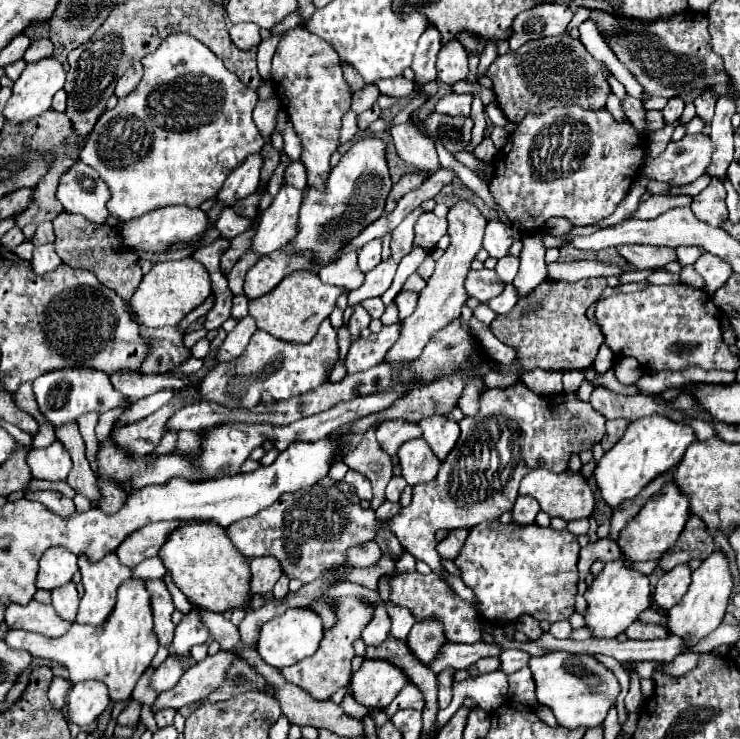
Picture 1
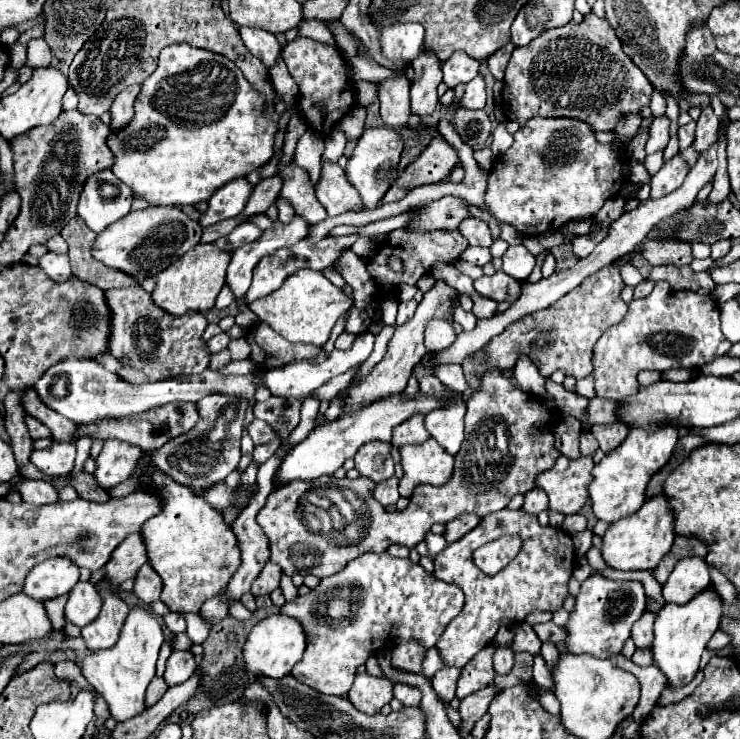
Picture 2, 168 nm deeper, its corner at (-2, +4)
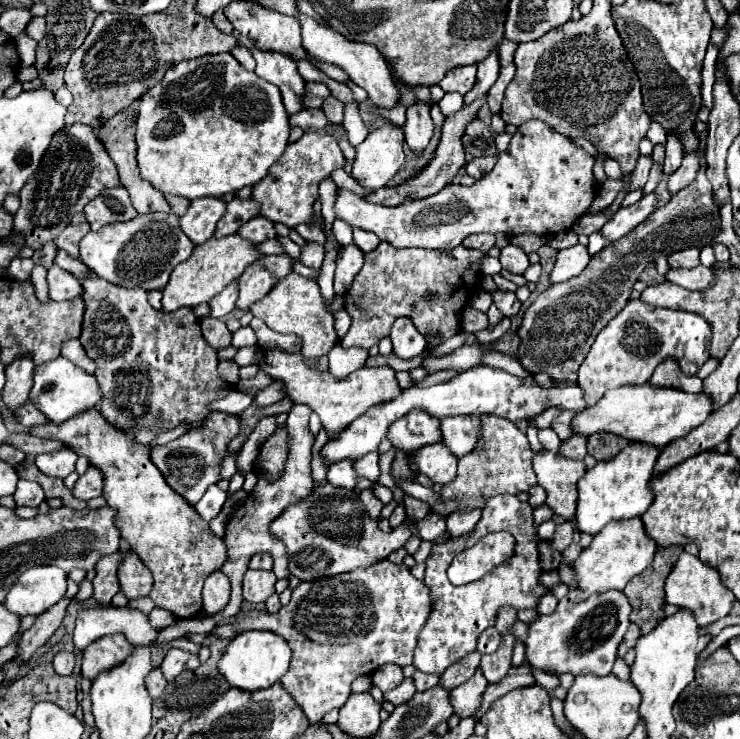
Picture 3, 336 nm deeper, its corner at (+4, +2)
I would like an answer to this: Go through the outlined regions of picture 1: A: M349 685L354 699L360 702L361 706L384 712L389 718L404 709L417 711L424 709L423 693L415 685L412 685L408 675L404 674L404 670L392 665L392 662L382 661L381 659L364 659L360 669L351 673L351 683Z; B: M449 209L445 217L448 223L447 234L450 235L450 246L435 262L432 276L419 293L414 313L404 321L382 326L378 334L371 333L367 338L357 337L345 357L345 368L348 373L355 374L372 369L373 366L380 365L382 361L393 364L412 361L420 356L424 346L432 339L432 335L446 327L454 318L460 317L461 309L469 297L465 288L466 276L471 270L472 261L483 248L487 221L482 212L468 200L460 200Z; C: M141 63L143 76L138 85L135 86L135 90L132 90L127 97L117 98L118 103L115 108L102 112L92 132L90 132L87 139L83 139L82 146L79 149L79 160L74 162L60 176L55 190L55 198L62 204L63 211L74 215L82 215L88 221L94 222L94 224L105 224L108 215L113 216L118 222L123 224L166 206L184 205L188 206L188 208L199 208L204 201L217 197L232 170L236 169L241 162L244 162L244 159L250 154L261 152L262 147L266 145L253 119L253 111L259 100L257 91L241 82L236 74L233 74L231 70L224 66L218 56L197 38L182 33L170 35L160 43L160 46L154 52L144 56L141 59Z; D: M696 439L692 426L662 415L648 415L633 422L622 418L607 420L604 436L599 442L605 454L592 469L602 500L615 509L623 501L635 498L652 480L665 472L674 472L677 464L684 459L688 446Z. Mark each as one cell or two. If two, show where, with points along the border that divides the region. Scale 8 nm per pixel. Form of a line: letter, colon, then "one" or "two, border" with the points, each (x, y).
A: two, border (409, 681), (387, 705), (369, 707)
B: two, border (401, 321), (399, 336), (385, 354), (385, 360)
C: two, border (79, 160), (87, 163), (105, 183), (110, 194), (106, 203), (106, 209), (109, 214)
D: two, border (629, 422), (619, 440), (610, 449), (605, 451)

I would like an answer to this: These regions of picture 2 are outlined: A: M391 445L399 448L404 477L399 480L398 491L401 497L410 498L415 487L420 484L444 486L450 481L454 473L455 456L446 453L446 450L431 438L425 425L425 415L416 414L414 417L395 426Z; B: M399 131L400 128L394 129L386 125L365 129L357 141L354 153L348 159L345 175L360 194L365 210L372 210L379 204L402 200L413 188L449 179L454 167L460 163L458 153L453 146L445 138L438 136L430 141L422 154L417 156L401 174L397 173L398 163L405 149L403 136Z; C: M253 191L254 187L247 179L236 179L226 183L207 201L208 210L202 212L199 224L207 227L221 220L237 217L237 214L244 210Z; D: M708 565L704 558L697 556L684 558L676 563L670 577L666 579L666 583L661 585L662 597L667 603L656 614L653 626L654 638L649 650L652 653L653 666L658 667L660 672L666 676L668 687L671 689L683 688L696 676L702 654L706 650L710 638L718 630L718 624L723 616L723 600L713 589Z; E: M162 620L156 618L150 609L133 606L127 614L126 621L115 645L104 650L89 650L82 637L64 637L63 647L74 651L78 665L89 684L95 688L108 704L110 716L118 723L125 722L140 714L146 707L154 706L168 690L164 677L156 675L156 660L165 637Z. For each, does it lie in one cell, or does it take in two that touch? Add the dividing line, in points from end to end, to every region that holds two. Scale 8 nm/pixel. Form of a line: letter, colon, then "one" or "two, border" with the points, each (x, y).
A: two, border (430, 437), (421, 443), (404, 444), (399, 448)
B: two, border (400, 174), (386, 190), (380, 203)
C: one
D: two, border (712, 587), (703, 589), (686, 603), (667, 603)
E: two, border (155, 674), (145, 691), (144, 701), (146, 706)

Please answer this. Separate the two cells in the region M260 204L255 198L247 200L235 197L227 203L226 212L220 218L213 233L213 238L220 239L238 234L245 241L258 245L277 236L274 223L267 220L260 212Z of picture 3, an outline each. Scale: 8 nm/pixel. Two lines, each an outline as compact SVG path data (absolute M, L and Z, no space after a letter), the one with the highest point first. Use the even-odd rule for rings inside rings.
M235 197L227 203L226 212L220 218L219 224L213 233L213 238L220 239L238 233L240 226L252 221L256 215L261 215L260 204L255 198L247 200Z
M256 215L252 218L252 221L245 222L240 226L238 235L245 241L251 241L258 245L258 243L264 243L277 236L274 228L274 223L271 220L267 220L262 215Z

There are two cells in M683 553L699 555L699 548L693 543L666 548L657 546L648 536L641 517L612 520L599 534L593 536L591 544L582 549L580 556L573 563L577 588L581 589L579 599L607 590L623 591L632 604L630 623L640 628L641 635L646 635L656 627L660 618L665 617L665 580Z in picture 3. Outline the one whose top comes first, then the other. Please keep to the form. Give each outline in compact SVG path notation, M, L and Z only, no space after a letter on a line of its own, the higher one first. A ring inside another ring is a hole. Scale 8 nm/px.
M641 517L612 520L593 536L589 546L583 548L573 563L576 570L577 588L581 589L579 599L607 590L621 590L629 580L646 570L658 551L656 542L648 536Z
M693 543L673 545L666 548L658 547L652 564L646 570L643 570L642 573L632 577L627 582L625 588L623 588L624 594L626 594L630 600L630 604L632 604L630 623L636 624L640 628L641 635L650 633L656 627L657 621L665 617L663 613L663 605L665 604L665 580L672 568L674 568L674 565L676 565L678 557L683 553L699 555L699 548Z

